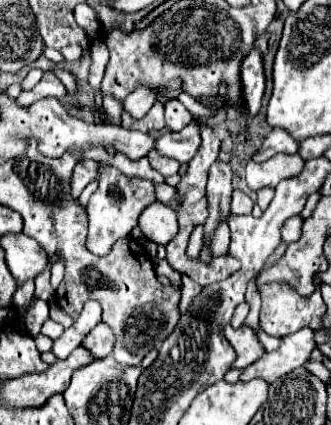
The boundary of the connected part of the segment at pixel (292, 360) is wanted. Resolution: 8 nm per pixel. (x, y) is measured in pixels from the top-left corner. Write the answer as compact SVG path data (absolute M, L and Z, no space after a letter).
M301 329L281 339L281 347L273 353L263 353L261 359L243 369L239 381L251 381L255 377L273 383L275 379L291 373L293 369L307 363L311 351L315 349L313 331Z

